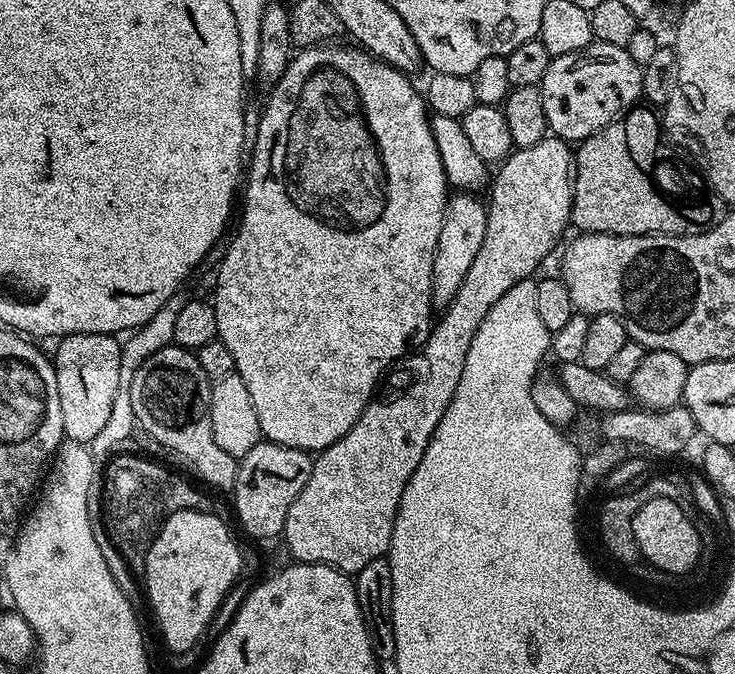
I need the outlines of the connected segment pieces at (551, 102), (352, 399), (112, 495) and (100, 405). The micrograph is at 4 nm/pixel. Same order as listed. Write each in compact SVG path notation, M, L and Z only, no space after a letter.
M593 42L574 54L552 57L538 87L549 133L562 140L579 142L602 130L622 110L630 108L632 102L641 99L644 74L641 65L630 58L627 47Z
M329 42L297 51L289 60L288 69L271 89L272 97L260 116L256 145L250 148L252 165L246 168L248 189L244 192L240 229L220 260L214 295L218 338L226 350L230 350L230 358L234 358L235 375L240 376L242 382L246 382L246 390L250 390L250 402L254 402L254 414L258 414L261 437L274 444L301 448L309 454L319 454L341 440L374 399L385 373L413 350L422 347L432 333L432 267L450 199L450 185L434 142L430 109L421 89L419 92L405 73L391 68L359 46L351 47L343 48L340 42Z
M116 454L107 461L108 465L102 468L102 484L104 480L104 528L108 531L108 540L112 548L136 571L143 573L146 554L160 533L160 527L168 521L175 512L194 510L195 512L216 512L218 506L207 496L207 491L199 492L188 480L183 480L176 472L155 464L152 460L143 460L140 456L120 456Z
M74 334L59 341L54 355L58 399L61 402L64 436L85 446L91 445L94 434L106 426L114 398L122 386L120 379L121 341L115 335Z

